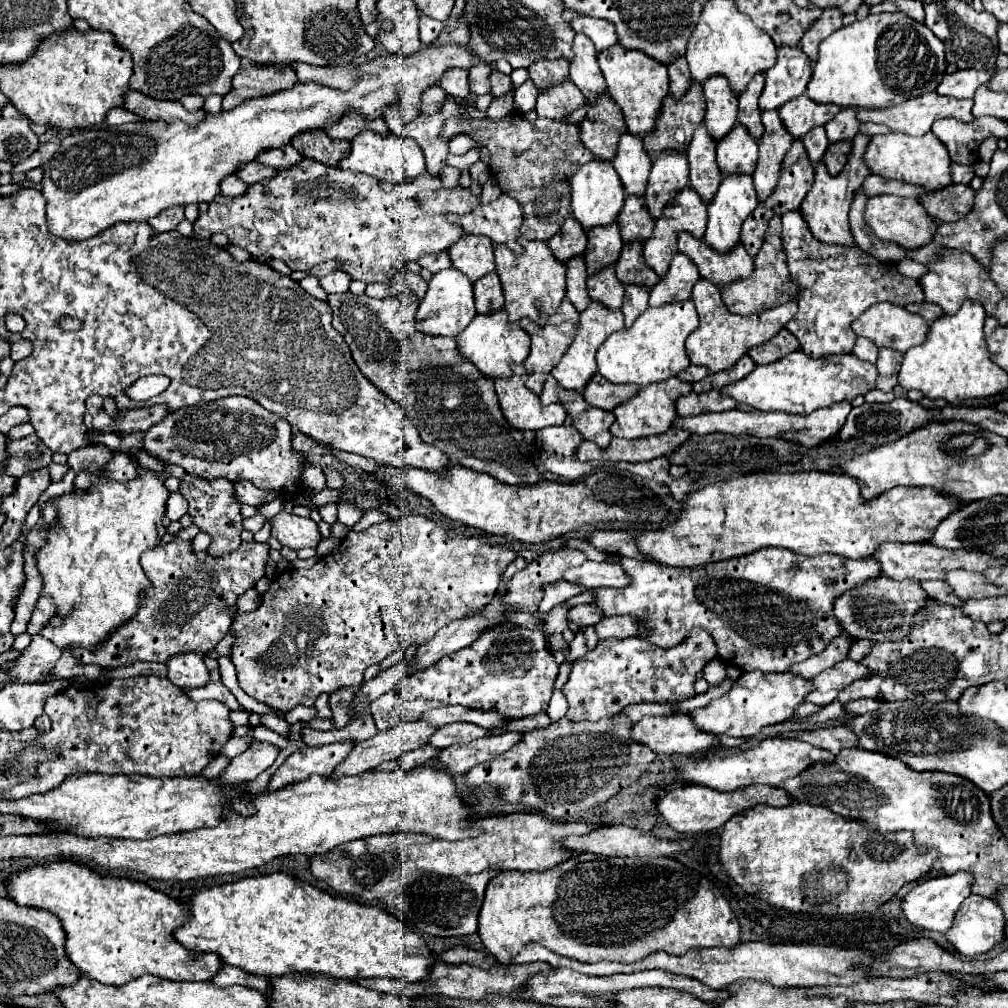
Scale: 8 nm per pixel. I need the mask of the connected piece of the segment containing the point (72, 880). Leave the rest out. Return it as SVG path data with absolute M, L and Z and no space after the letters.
M62 860L52 864L34 864L20 872L12 872L6 880L6 890L8 890L8 898L12 898L18 906L32 906L32 908L52 912L60 920L62 930L66 934L64 952L68 960L82 974L96 978L98 982L120 986L144 974L152 974L168 980L196 982L196 980L210 980L222 968L222 962L216 954L194 956L194 952L188 952L182 944L174 940L172 932L178 928L178 924L184 924L190 918L188 910L180 902L168 898L158 890L152 890L142 882L102 876L84 864Z

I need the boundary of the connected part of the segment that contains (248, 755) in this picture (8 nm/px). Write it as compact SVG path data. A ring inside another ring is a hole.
M254 740L246 752L236 756L230 766L220 774L222 780L230 784L242 784L254 780L260 772L270 768L280 754L280 748L270 742L258 742Z

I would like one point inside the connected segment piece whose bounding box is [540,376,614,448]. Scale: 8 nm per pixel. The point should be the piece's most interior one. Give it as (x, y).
(593, 424)

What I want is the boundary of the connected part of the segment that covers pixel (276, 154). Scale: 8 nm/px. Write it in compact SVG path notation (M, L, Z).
M286 144L284 148L278 148L278 150L268 150L268 152L262 152L258 156L258 162L266 164L266 166L272 166L272 168L292 168L296 166L298 162L302 160L302 156L292 148L292 144Z

